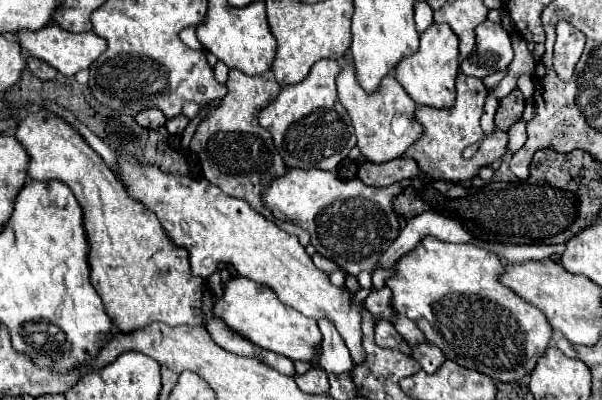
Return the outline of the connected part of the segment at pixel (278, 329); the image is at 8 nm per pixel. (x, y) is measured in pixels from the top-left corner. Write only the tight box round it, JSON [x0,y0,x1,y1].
[213,277,321,361]

